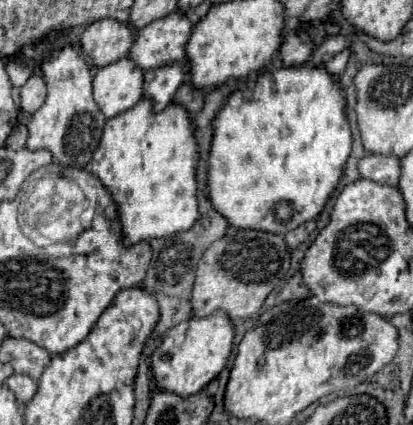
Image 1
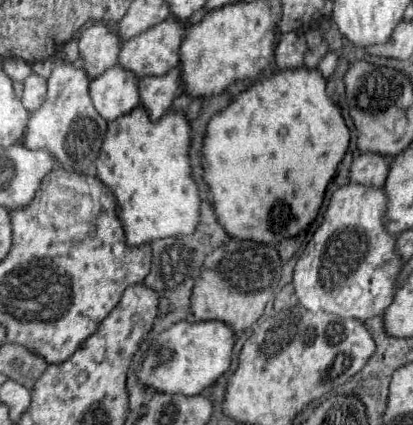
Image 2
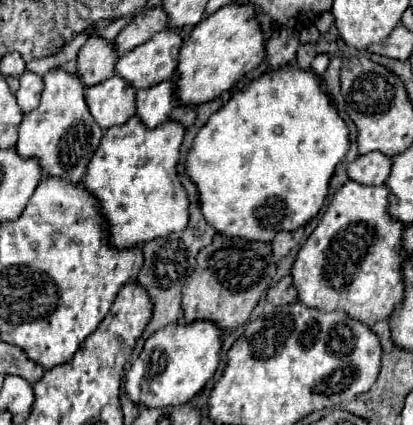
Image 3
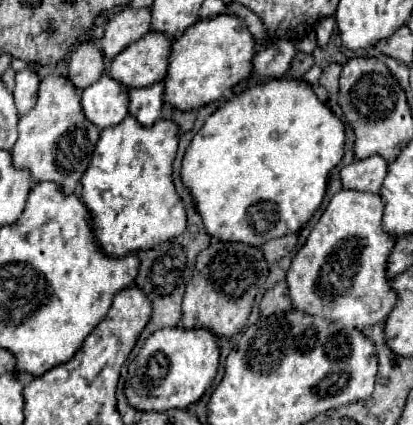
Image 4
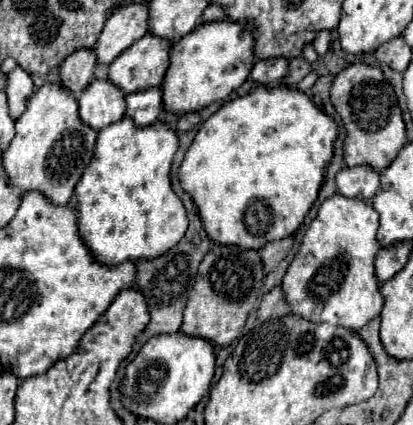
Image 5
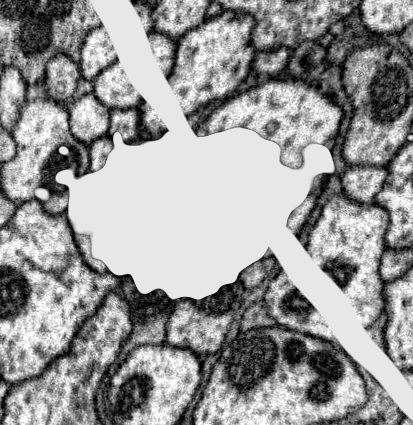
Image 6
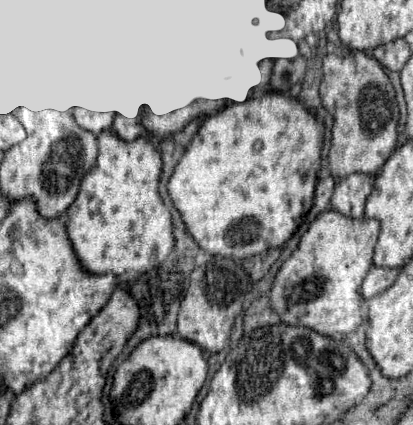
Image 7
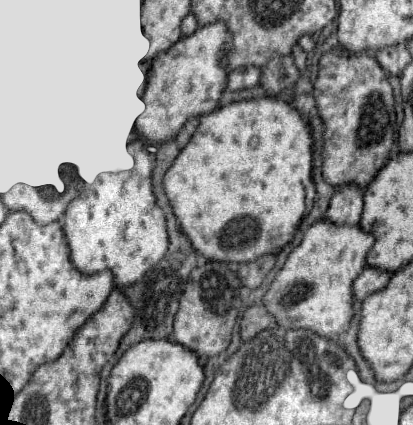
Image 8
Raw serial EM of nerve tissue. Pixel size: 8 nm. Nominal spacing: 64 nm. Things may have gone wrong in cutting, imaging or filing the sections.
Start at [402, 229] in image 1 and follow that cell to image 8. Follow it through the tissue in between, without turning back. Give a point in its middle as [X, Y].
[314, 289]

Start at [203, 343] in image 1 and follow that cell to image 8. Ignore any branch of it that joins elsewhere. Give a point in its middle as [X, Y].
[152, 388]

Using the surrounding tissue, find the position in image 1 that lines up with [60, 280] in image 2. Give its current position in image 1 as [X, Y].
[43, 277]

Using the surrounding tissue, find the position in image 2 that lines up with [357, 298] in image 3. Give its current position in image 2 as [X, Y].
[344, 304]

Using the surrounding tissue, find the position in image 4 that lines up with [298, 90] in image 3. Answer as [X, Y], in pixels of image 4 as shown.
[297, 94]

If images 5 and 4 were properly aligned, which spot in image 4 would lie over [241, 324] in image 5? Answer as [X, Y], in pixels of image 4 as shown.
[240, 322]

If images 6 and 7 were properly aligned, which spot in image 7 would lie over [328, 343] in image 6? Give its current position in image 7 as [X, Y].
[338, 335]

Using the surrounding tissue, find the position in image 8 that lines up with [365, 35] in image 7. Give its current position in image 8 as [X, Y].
[365, 37]

